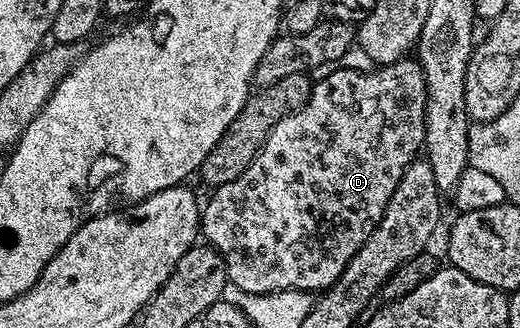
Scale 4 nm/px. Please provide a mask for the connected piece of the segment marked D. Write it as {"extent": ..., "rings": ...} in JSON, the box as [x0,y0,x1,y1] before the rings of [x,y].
{"extent":[201,59,427,294],"rings":[[[404,59],[401,61],[394,61],[391,65],[381,65],[372,68],[372,73],[358,73],[355,69],[339,69],[343,67],[335,67],[330,71],[324,72],[323,78],[320,81],[316,80],[311,87],[311,94],[309,99],[303,106],[297,111],[293,111],[293,115],[285,115],[285,119],[281,119],[281,123],[277,123],[277,127],[273,127],[273,131],[269,135],[269,139],[265,139],[265,143],[261,147],[261,151],[253,159],[253,163],[249,163],[249,167],[245,167],[245,171],[241,174],[236,181],[233,183],[225,183],[224,185],[218,186],[214,190],[215,193],[201,209],[201,233],[205,238],[206,244],[210,245],[212,249],[216,249],[219,254],[223,257],[223,262],[227,268],[227,280],[234,288],[245,291],[246,293],[276,293],[277,291],[289,291],[290,289],[296,289],[302,293],[314,294],[315,289],[318,291],[326,291],[331,288],[331,285],[337,278],[343,274],[343,269],[353,259],[353,255],[357,255],[357,251],[365,243],[365,239],[369,239],[371,232],[377,227],[377,223],[381,219],[381,215],[385,211],[385,207],[389,203],[389,199],[393,195],[393,191],[397,191],[397,183],[401,183],[401,175],[406,171],[408,165],[412,161],[416,160],[417,154],[415,153],[424,148],[423,144],[423,132],[425,131],[425,107],[427,106],[427,92],[425,91],[425,79],[423,78],[423,72],[419,66],[418,60],[415,59]]]}

